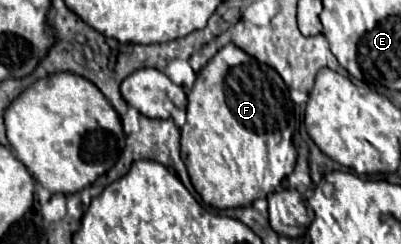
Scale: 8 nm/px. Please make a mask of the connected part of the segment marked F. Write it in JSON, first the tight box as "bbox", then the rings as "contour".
{"bbox":[180,44,297,210],"contour":[[[227,44],[207,62],[201,72],[197,72],[197,80],[187,94],[187,100],[187,119],[185,126],[180,128],[180,150],[183,150],[193,188],[205,204],[219,210],[251,206],[253,200],[265,198],[269,192],[274,192],[285,176],[293,172],[297,159],[292,140],[296,125],[293,113],[287,114],[289,120],[285,129],[265,130],[267,124],[283,124],[283,114],[291,112],[291,106],[283,106],[283,80],[271,66],[257,62],[235,44]]]}

